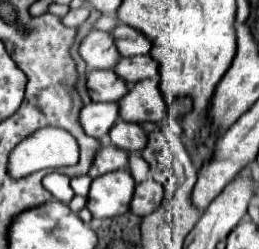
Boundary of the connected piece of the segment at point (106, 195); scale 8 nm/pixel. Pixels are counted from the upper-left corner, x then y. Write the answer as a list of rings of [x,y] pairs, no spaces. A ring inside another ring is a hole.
[[[128,169],[102,175],[92,181],[86,207],[96,219],[110,219],[124,215],[130,209],[134,187],[136,183]]]

